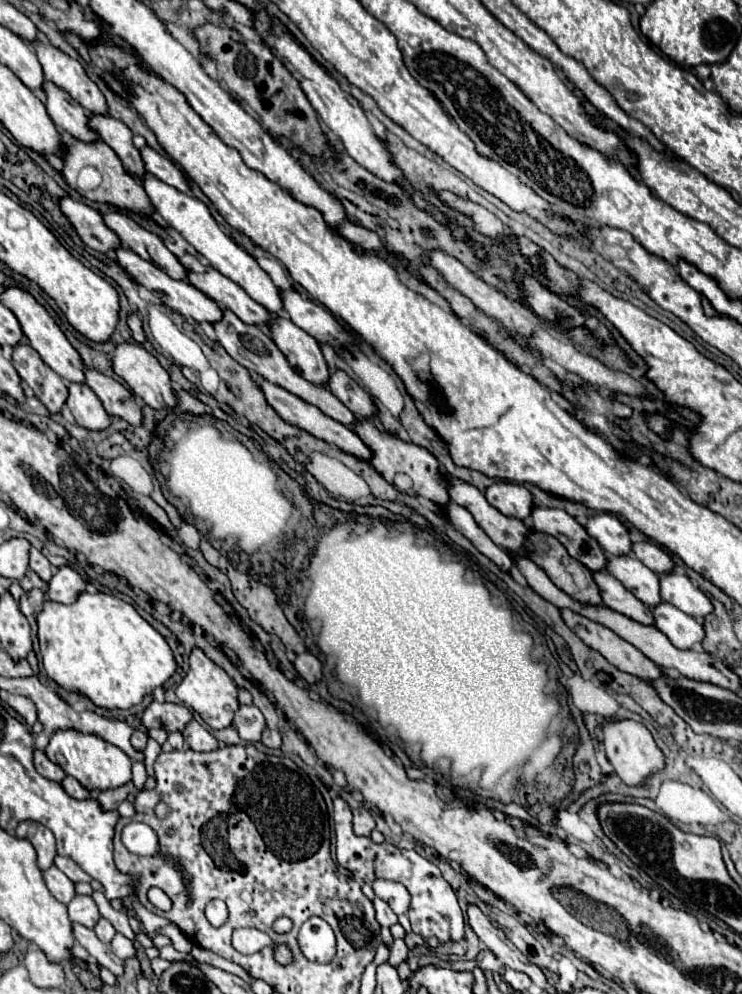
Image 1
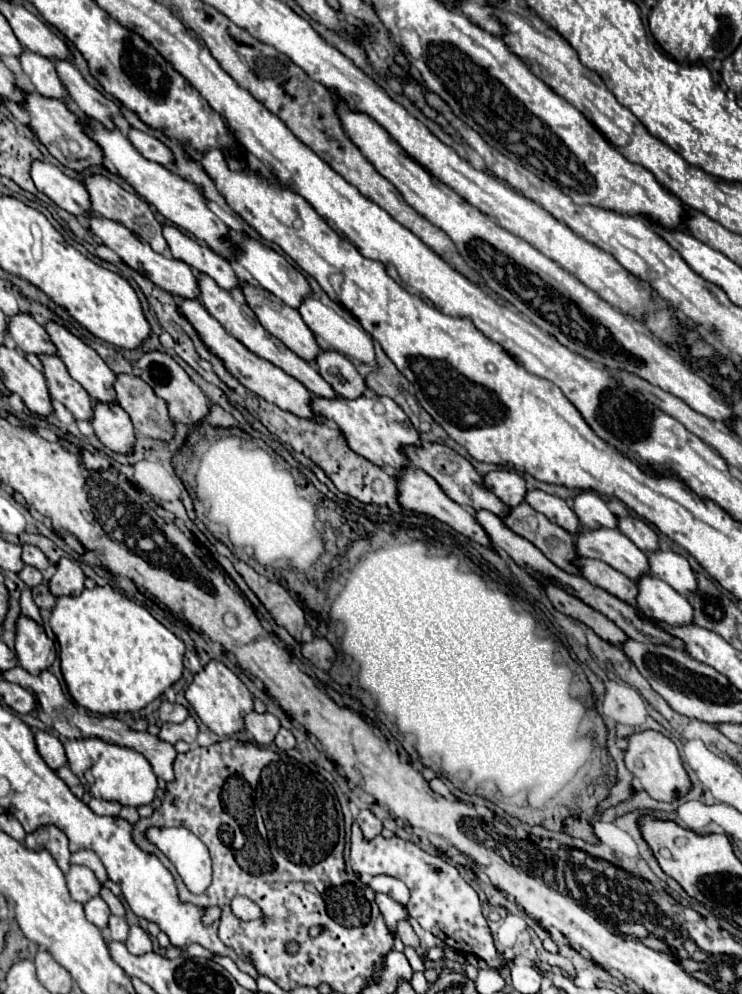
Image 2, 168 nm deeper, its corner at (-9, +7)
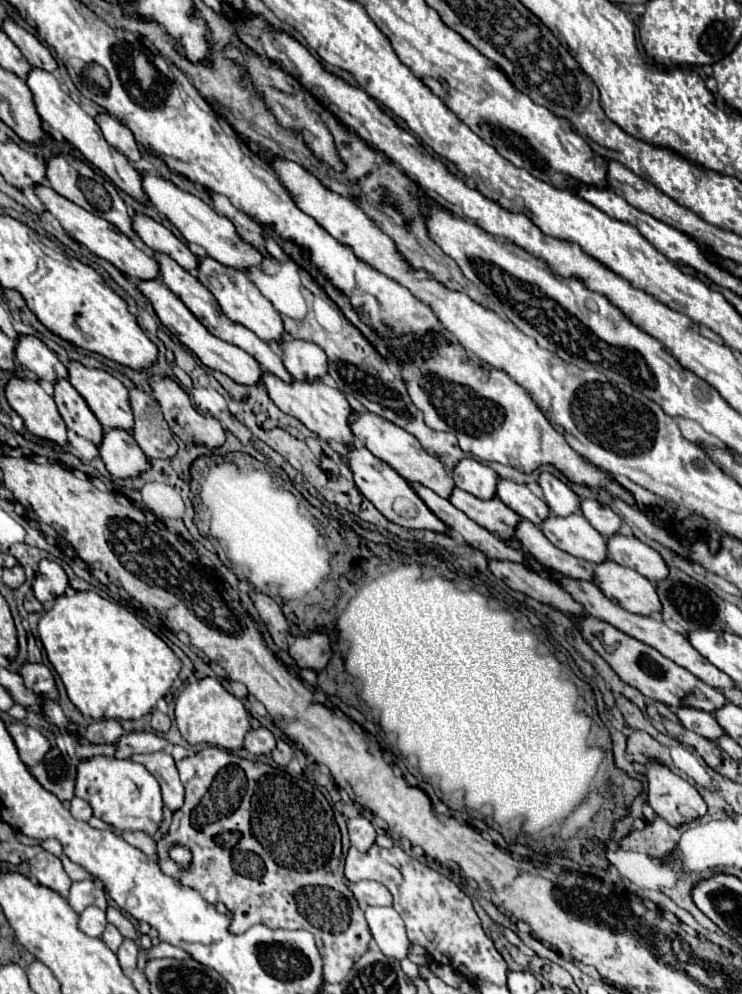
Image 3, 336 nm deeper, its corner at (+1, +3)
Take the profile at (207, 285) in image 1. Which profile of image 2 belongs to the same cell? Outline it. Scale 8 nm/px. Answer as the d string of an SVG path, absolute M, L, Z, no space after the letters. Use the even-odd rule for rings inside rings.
M164 226L164 238L176 260L182 260L192 270L210 276L224 290L240 288L242 280L238 278L238 274L234 272L230 262L224 260L222 256L214 254L210 248L200 246L194 238L190 238L184 232L180 232L178 228L170 228L170 226Z

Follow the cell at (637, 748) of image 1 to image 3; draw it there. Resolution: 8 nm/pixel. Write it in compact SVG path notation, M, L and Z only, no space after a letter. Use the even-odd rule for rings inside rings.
M650 760L644 774L648 778L648 804L670 826L682 826L706 814L708 808L700 792L660 762Z

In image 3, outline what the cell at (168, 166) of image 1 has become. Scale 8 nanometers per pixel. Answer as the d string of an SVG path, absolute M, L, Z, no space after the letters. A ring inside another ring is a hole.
M100 112L94 120L100 126L100 130L102 130L102 134L110 146L114 146L118 152L122 152L130 162L140 160L138 144L134 140L132 132L124 124L120 124L114 116L110 116L106 112Z

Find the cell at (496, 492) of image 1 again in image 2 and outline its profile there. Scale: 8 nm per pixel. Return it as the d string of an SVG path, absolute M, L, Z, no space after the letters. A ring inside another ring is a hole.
M508 470L490 472L484 476L484 486L512 508L524 502L526 498L526 482L516 472L508 472Z

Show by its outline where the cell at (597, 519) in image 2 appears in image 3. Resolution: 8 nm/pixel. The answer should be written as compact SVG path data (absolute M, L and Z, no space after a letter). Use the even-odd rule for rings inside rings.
M540 472L538 486L544 492L544 502L556 516L568 516L570 512L578 512L578 496L554 474Z

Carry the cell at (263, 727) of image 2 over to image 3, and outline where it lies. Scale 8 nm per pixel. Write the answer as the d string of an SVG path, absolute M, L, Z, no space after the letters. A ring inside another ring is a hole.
M268 728L250 730L244 740L244 748L254 756L270 756L270 752L276 748L276 738Z

